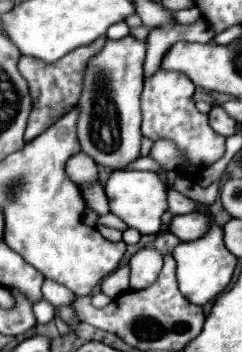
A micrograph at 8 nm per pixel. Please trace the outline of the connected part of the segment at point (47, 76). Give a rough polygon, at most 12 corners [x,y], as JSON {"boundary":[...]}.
{"boundary":[[106,38],[46,64],[20,56],[34,106],[24,142],[78,104]]}

